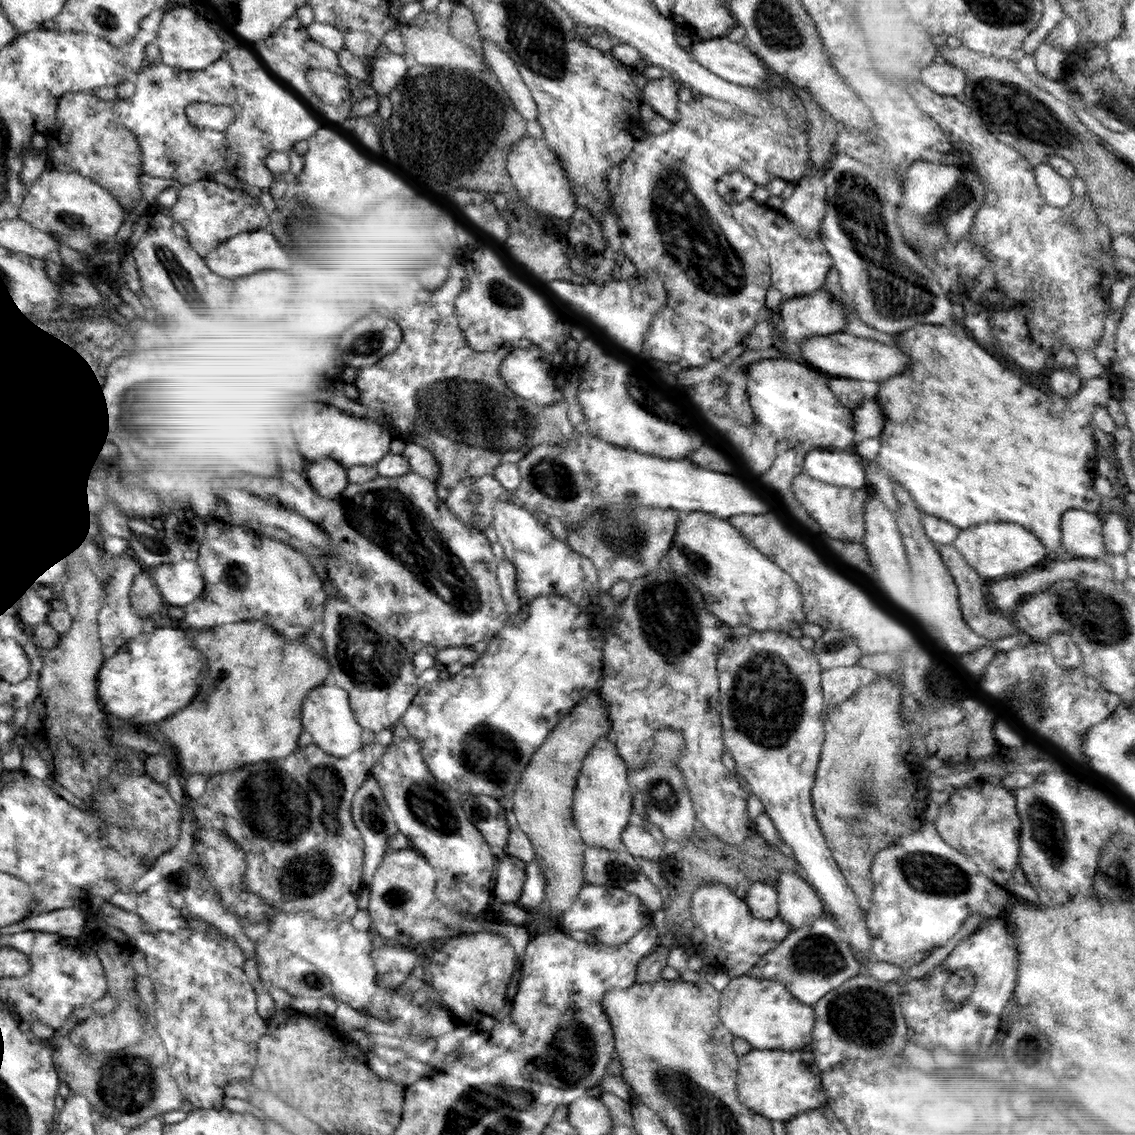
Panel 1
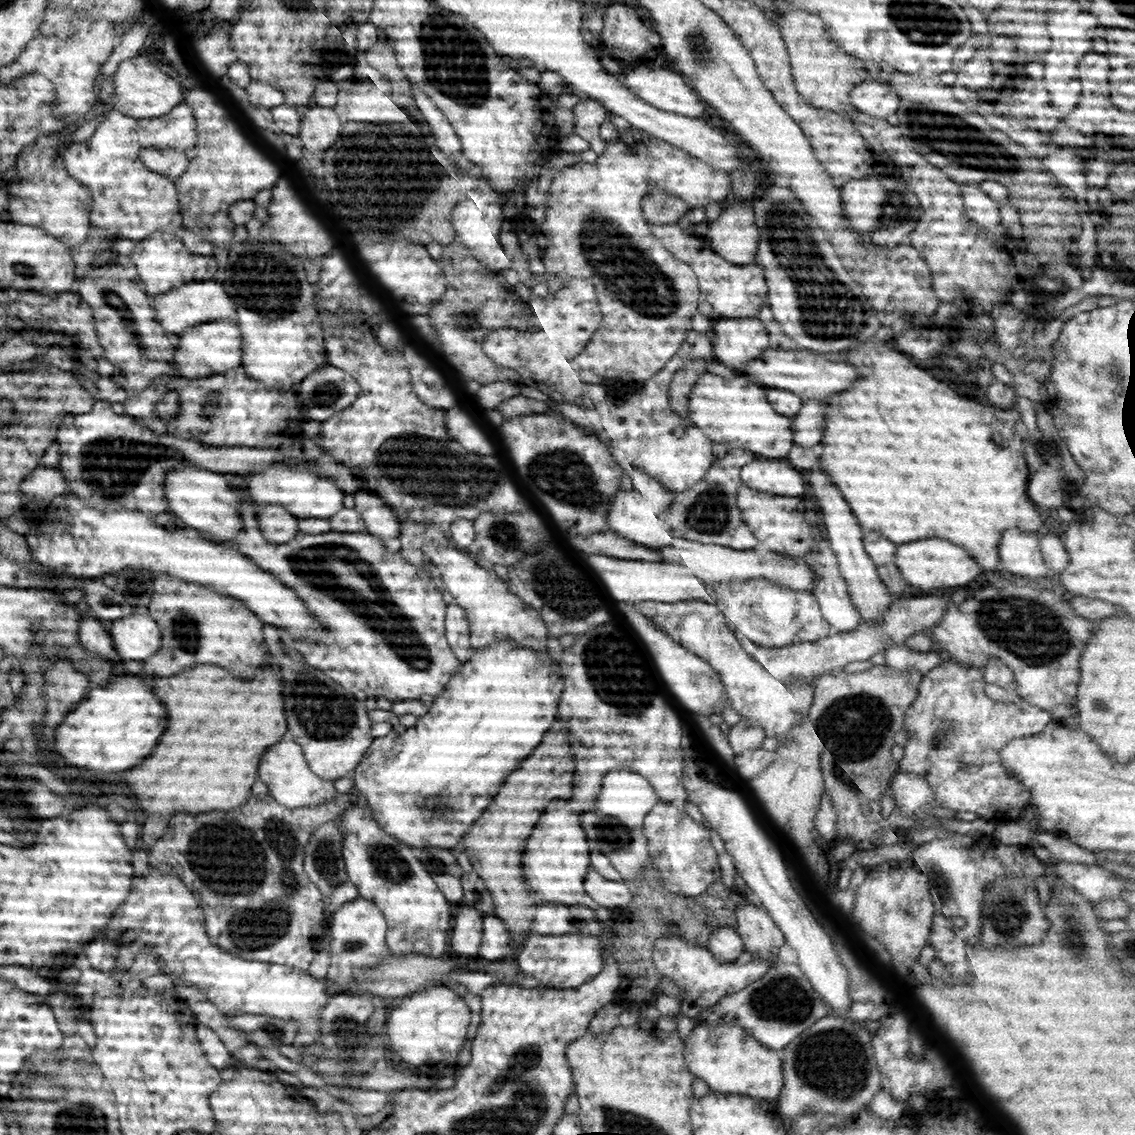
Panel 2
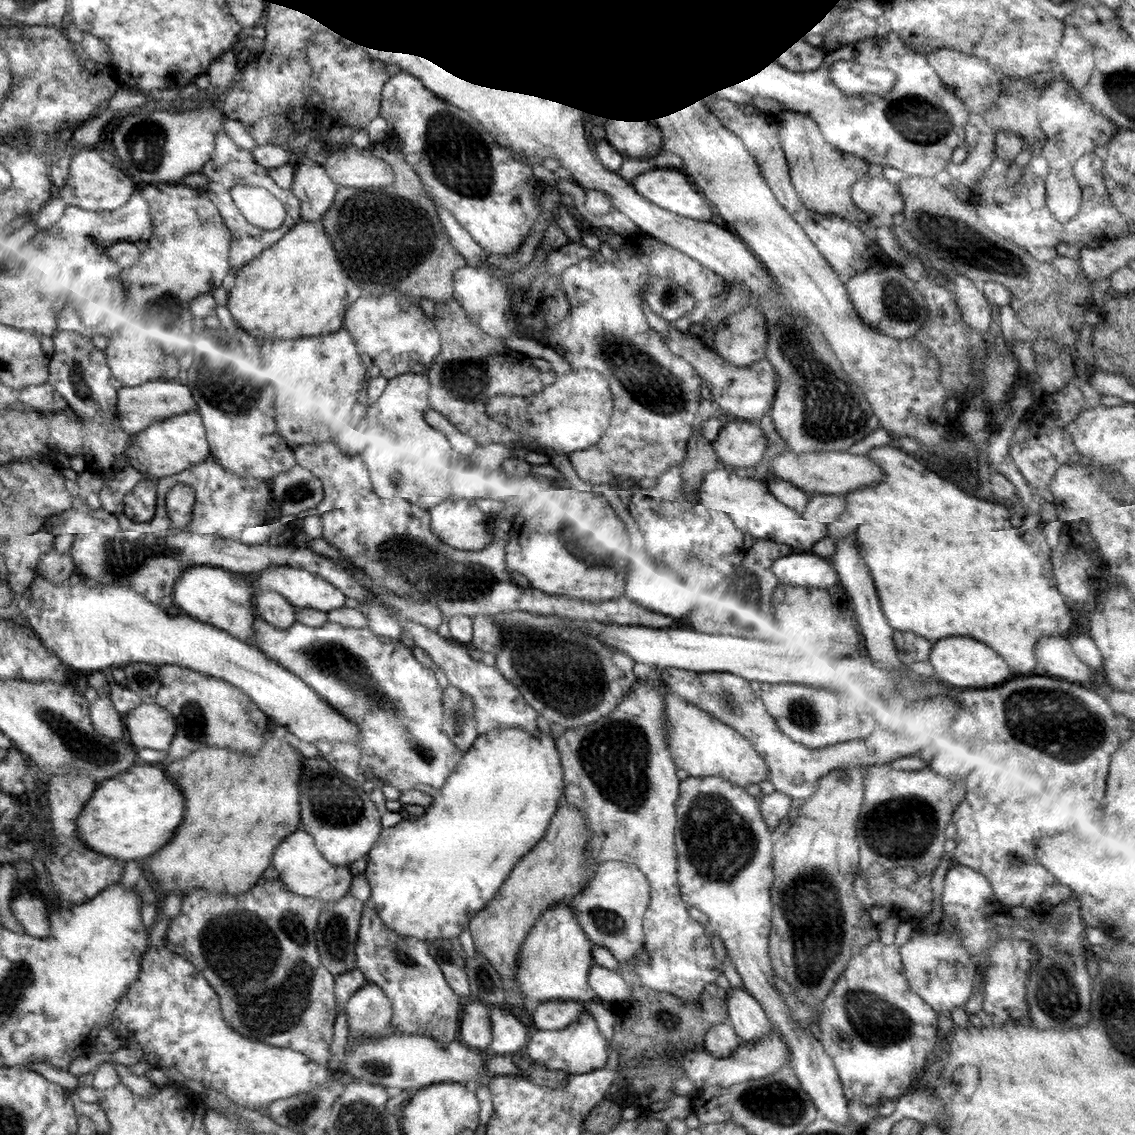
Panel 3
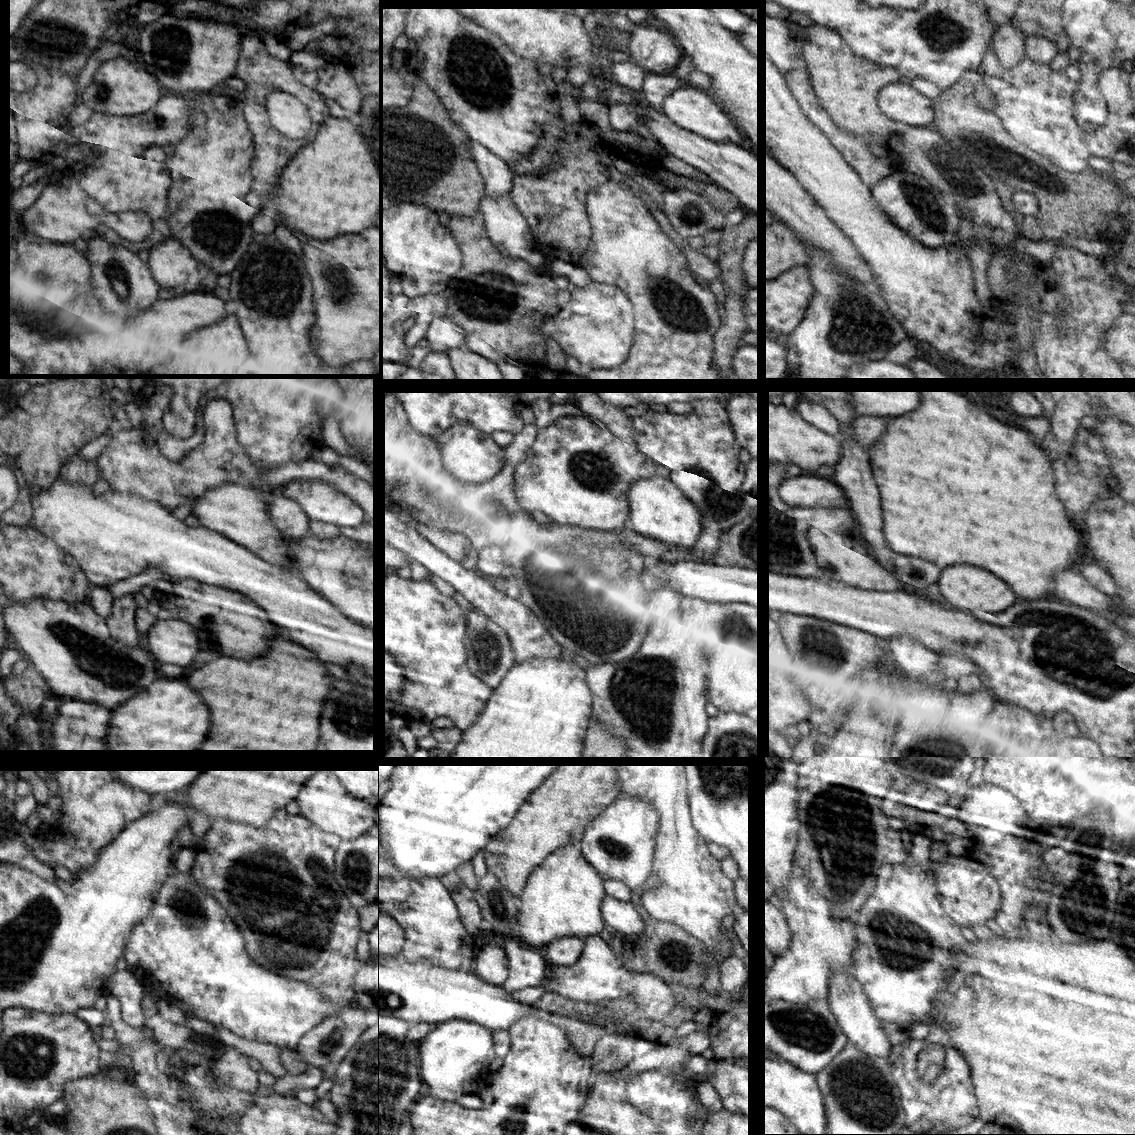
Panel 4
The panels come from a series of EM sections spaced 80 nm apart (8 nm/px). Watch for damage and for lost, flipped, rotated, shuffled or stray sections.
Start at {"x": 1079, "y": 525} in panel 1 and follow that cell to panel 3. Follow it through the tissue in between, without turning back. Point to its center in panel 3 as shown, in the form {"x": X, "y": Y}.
{"x": 1055, "y": 655}

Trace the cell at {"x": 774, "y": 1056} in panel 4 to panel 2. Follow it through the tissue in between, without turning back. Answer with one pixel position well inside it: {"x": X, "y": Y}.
{"x": 732, "y": 1062}

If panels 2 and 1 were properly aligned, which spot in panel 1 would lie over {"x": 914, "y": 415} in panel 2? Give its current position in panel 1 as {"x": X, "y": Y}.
{"x": 981, "y": 400}

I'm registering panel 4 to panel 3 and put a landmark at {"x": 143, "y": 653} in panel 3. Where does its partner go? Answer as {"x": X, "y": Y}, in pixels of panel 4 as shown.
{"x": 157, "y": 569}

